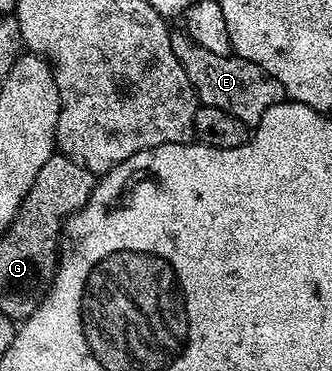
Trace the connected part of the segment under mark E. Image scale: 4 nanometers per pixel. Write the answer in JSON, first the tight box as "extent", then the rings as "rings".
{"extent":[171,28,284,124],"rings":[[[177,28],[171,30],[171,47],[173,56],[181,60],[181,68],[185,68],[185,76],[189,76],[195,97],[202,105],[225,108],[225,112],[237,116],[237,120],[258,124],[269,108],[284,101],[282,84],[270,72],[256,70],[252,62],[238,56],[222,58],[213,52],[205,52],[205,48],[201,48],[186,32]]]}

